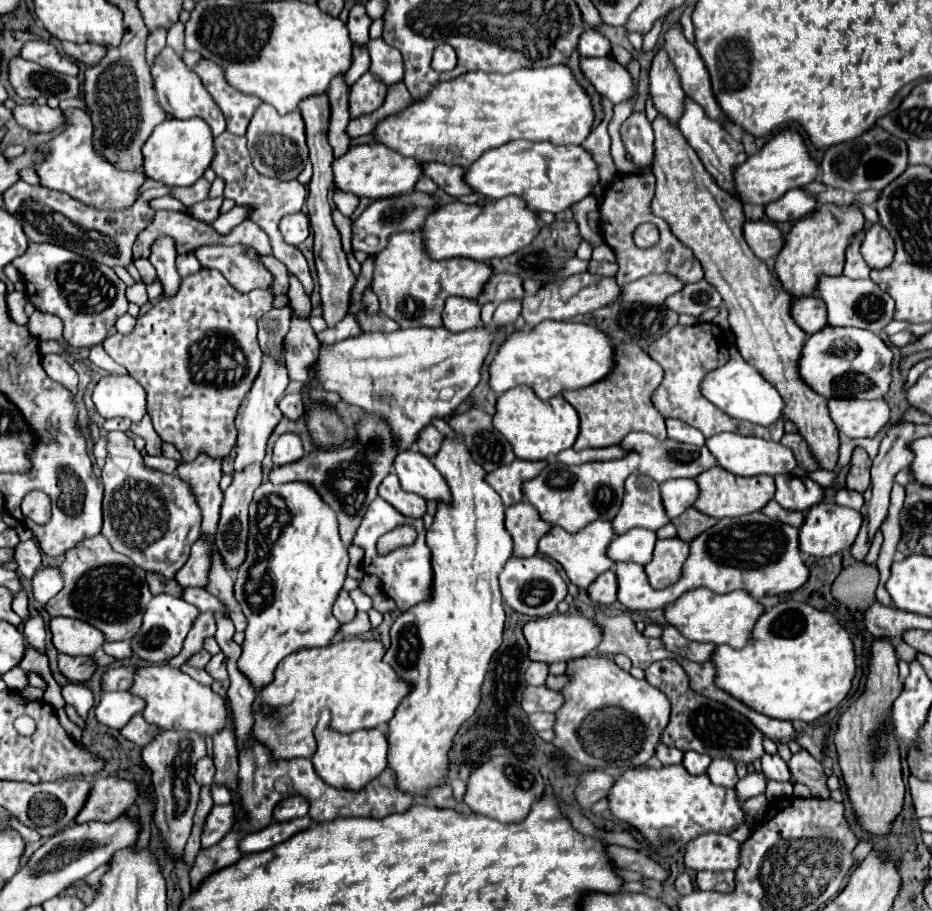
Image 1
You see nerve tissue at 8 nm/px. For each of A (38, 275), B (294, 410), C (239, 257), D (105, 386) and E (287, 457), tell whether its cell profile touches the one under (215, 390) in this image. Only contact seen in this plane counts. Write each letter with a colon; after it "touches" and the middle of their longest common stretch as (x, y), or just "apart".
A: touches (106, 336)
B: apart
C: touches (230, 284)
D: touches (144, 391)
E: apart

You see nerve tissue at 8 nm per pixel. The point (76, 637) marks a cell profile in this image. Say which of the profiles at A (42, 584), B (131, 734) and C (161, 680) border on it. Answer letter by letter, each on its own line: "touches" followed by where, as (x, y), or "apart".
A: apart
B: apart
C: apart

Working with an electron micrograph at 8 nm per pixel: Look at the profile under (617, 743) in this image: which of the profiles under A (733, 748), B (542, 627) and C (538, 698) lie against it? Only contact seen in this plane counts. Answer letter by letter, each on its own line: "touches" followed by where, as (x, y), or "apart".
A: touches (668, 701)
B: touches (578, 657)
C: touches (564, 700)

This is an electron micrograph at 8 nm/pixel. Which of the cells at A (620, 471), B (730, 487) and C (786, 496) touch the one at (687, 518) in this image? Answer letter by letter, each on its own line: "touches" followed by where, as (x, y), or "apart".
A: apart
B: touches (704, 513)
C: apart

